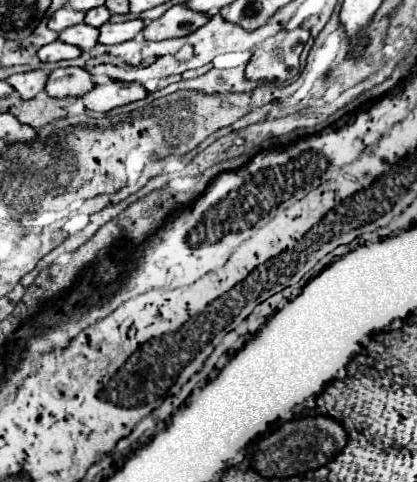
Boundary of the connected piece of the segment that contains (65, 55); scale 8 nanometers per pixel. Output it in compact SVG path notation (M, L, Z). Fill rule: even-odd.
M55 40L37 52L41 62L59 62L59 60L69 60L69 58L79 58L79 54L81 54L79 46L67 44L61 40Z

